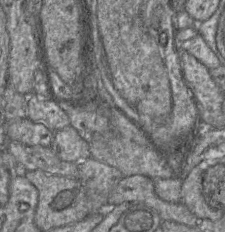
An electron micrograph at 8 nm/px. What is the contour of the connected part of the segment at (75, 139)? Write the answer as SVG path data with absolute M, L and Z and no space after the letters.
M71 125L54 131L50 148L60 159L72 163L91 157L89 144Z

